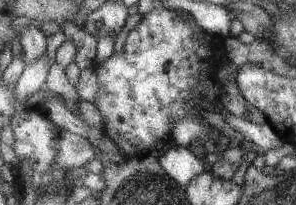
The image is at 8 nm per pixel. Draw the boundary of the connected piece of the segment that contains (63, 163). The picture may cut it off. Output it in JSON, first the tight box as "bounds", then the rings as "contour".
{"bounds":[55,130,97,170],"contour":[[[63,130],[59,140],[59,155],[55,158],[55,168],[67,170],[85,167],[96,158],[97,150],[89,138]]]}

